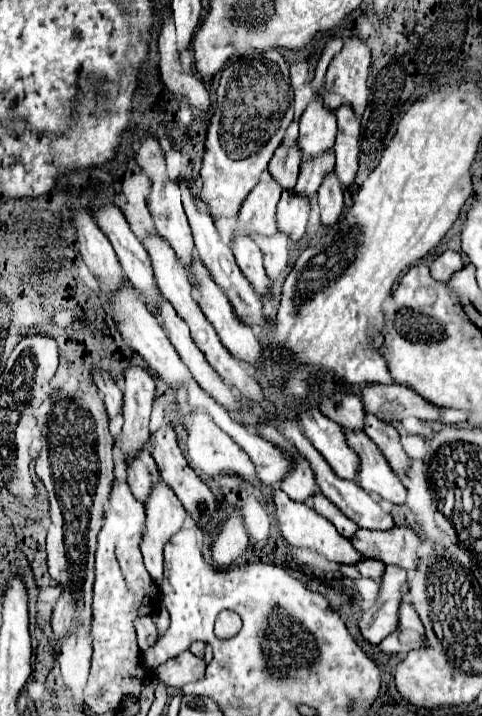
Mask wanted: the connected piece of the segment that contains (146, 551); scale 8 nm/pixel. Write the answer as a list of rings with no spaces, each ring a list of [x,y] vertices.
[[[163,482],[153,488],[149,502],[145,504],[147,526],[141,542],[141,552],[145,560],[145,568],[151,574],[151,580],[161,586],[163,582],[163,548],[173,534],[183,528],[185,508],[175,498],[173,490],[169,490]]]

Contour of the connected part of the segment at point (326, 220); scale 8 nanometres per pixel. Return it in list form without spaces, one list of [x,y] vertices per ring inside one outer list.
[[[329,174],[325,182],[321,184],[321,190],[317,194],[319,208],[321,208],[321,222],[323,226],[337,226],[343,218],[343,190],[337,182],[335,174]]]

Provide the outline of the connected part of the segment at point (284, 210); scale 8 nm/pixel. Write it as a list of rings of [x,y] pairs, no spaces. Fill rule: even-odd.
[[[283,192],[277,204],[277,228],[289,240],[299,242],[305,234],[305,224],[309,218],[309,202],[301,202],[293,192]]]

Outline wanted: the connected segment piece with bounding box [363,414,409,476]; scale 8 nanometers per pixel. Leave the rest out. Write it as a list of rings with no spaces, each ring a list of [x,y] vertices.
[[[365,414],[363,432],[377,444],[377,448],[381,450],[381,454],[385,456],[385,460],[389,462],[393,472],[397,476],[405,476],[409,456],[401,448],[397,430],[391,424],[387,424],[387,422],[381,422],[375,414]]]

